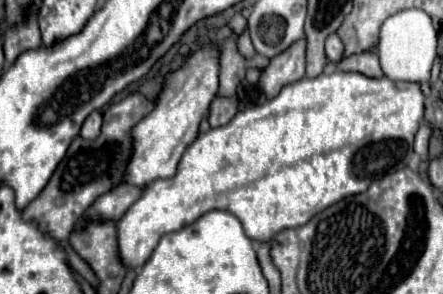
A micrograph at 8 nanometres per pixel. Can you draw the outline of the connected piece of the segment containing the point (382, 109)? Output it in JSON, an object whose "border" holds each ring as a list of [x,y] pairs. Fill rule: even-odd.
{"border":[[[332,71],[332,73],[322,73],[314,79],[300,79],[296,83],[290,83],[286,87],[282,87],[282,91],[266,101],[264,105],[254,105],[254,107],[246,107],[244,111],[236,113],[234,119],[228,123],[228,125],[222,125],[222,127],[216,127],[216,129],[210,129],[202,135],[198,135],[198,139],[184,151],[180,163],[178,163],[178,171],[174,177],[170,179],[156,179],[154,183],[150,183],[142,197],[126,211],[126,215],[118,221],[118,249],[120,249],[120,259],[126,267],[142,267],[146,263],[146,259],[152,255],[154,247],[158,245],[160,237],[162,235],[168,235],[168,233],[174,233],[174,231],[180,231],[182,227],[194,223],[200,215],[208,213],[208,211],[214,211],[214,209],[228,209],[230,213],[234,213],[240,221],[242,221],[242,227],[246,231],[246,235],[252,239],[252,241],[270,241],[278,231],[282,229],[290,229],[290,227],[300,227],[304,223],[308,223],[312,219],[312,215],[324,211],[326,207],[338,203],[340,199],[348,197],[348,195],[356,195],[356,193],[362,193],[366,191],[366,187],[378,177],[384,177],[388,173],[394,173],[394,171],[400,171],[408,165],[410,157],[412,157],[412,141],[414,141],[414,135],[420,127],[424,119],[424,93],[420,89],[418,83],[400,83],[400,81],[390,81],[386,77],[380,77],[380,79],[374,79],[374,77],[366,77],[362,73],[346,73],[346,71]]]}

